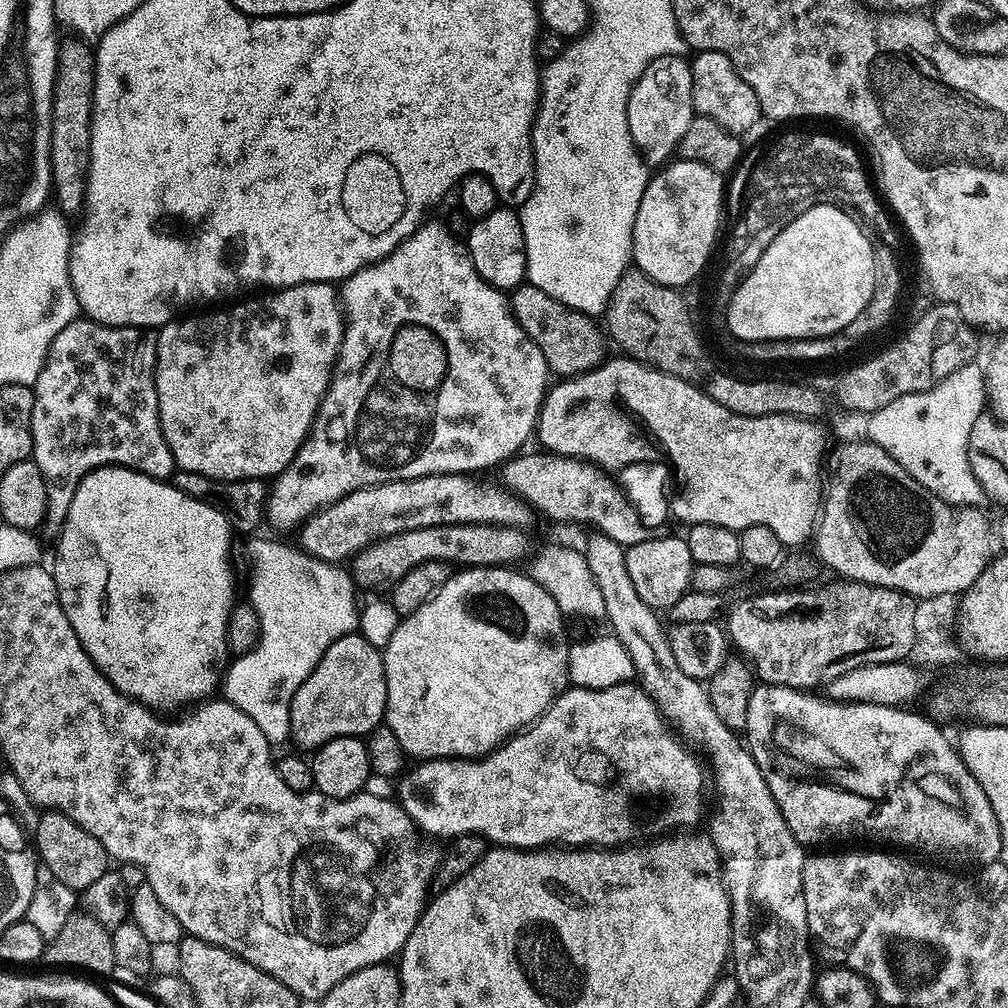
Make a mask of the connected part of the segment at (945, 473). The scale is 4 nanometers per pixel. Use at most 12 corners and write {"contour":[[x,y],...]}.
{"contour":[[971,362],[867,417],[867,439],[948,504],[986,497],[968,461],[986,412]]}

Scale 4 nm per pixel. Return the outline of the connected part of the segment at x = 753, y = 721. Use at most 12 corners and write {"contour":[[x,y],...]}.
{"contour":[[757,683],[746,747],[799,844],[995,863],[932,720]]}

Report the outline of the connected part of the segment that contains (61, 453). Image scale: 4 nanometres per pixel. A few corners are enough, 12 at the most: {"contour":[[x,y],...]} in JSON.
{"contour":[[77,318],[34,385],[42,532],[95,468],[167,481],[155,331]]}

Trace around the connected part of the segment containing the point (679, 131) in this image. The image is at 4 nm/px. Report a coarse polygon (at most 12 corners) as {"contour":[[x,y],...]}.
{"contour":[[654,58],[628,125],[649,165],[673,155],[693,115],[691,63]]}

